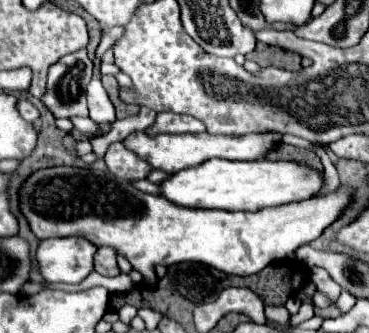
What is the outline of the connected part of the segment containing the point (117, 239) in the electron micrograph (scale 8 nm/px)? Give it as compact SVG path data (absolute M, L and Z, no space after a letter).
M54 166L32 172L18 190L20 212L28 220L32 234L38 240L52 236L82 236L90 240L94 246L110 246L118 256L124 256L134 270L138 270L146 282L156 282L154 268L158 264L172 266L178 262L200 262L212 266L230 276L250 276L266 268L268 264L286 258L286 254L296 252L298 246L316 240L326 226L330 226L338 214L350 202L350 196L344 188L324 196L324 198L308 198L302 202L286 204L280 208L264 208L258 212L226 212L226 210L198 210L198 208L182 208L162 196L152 196L136 190L126 180L118 180L110 172L94 170L94 168L76 168L76 166Z

